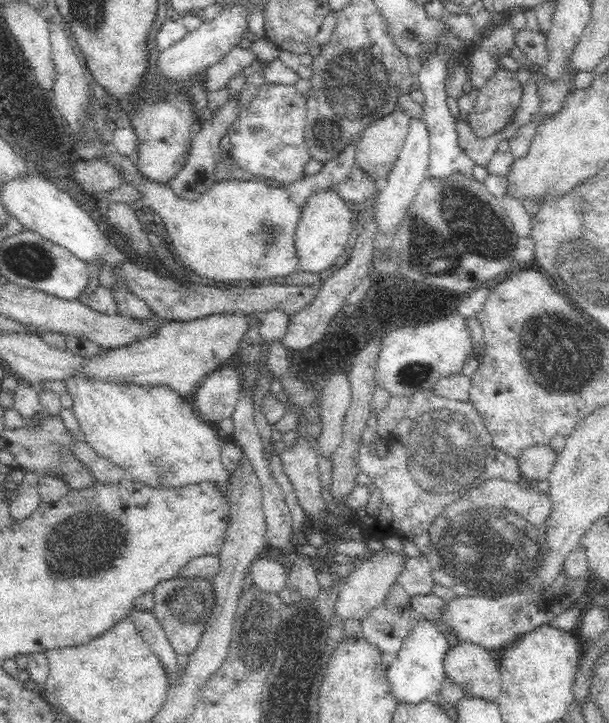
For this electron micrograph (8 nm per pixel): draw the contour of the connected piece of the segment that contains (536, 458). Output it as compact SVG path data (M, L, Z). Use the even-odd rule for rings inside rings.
M537 445L525 449L517 460L519 473L530 482L546 480L552 465L556 462L557 454L549 445Z

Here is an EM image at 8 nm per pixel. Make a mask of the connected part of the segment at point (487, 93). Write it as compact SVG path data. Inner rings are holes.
M495 70L479 88L473 108L467 116L472 132L488 138L511 121L520 106L523 87L515 72Z

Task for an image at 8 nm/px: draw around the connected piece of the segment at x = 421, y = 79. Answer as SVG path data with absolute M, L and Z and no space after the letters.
M432 51L427 52L426 58L421 62L421 70L415 80L424 94L424 121L429 132L429 165L428 178L445 180L455 173L462 173L466 177L473 174L473 168L478 166L469 156L462 150L460 145L460 137L457 134L455 119L452 117L448 105L446 105L445 80L450 71L451 65L456 58L446 51L441 55Z

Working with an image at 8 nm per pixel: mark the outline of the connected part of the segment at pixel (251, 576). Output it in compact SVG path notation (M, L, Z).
M266 556L256 557L248 568L247 579L254 582L262 590L279 594L286 588L288 582L288 568Z

